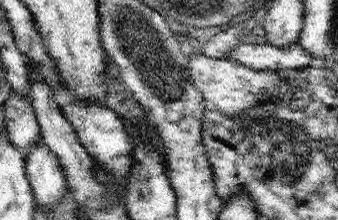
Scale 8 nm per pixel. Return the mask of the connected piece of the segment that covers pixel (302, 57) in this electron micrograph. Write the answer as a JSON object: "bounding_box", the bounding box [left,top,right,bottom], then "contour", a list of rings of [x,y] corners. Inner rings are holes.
{"bounding_box":[227,42,312,70],"contour":[[[238,42],[236,47],[230,49],[227,56],[254,70],[294,70],[305,67],[312,60],[310,54],[297,42],[292,42],[288,48],[278,48],[267,42],[264,44],[245,44]]]}

